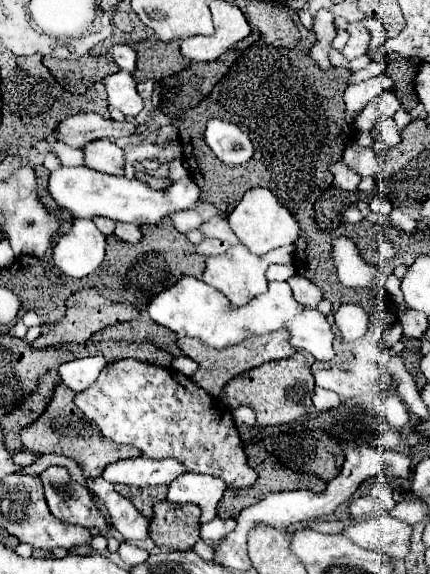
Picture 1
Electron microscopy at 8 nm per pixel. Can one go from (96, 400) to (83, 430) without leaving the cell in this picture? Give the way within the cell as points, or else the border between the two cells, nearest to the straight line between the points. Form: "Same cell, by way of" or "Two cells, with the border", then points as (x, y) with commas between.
Two cells, with the border (77, 393), (75, 405), (82, 410), (89, 421), (92, 421), (102, 431), (106, 438), (118, 444), (135, 446), (141, 455)

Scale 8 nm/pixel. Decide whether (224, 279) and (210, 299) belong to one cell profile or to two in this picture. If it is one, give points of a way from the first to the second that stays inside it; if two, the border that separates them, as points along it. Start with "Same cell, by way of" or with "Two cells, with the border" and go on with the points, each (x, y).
Two cells, with the border (203, 280), (212, 288), (219, 290), (228, 299), (231, 307), (245, 306), (254, 298), (265, 294), (269, 288), (269, 281)

